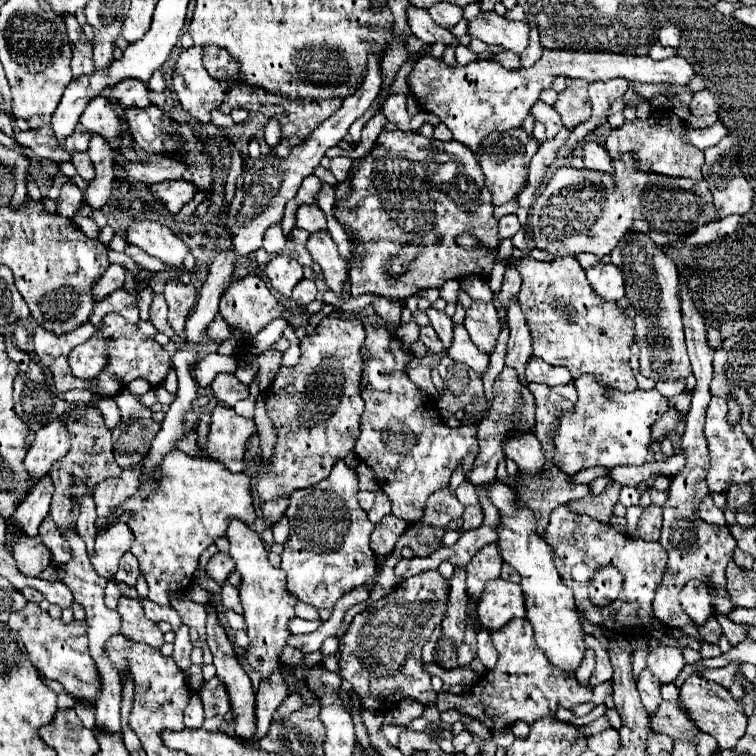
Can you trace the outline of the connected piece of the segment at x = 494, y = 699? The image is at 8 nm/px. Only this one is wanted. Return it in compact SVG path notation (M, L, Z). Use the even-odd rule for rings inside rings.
M527 618L509 620L499 632L491 634L493 644L499 652L497 666L489 670L465 696L439 692L437 694L437 708L439 712L457 708L461 714L469 714L471 718L483 722L489 730L503 730L513 726L517 720L525 720L527 724L553 716L559 708L575 708L585 704L593 696L591 684L581 684L573 672L563 672L555 668L547 660L547 656L537 648L533 638L533 628Z

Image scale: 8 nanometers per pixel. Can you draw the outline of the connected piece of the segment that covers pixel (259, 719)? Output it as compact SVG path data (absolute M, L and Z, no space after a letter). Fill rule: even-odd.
M271 676L271 680L261 682L257 694L255 694L255 736L251 738L253 744L257 744L269 730L269 720L273 712L283 704L287 698L287 688L283 688L283 680L279 676Z

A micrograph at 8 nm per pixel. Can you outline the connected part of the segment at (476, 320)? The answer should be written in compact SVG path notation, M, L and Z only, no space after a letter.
M473 302L465 316L465 328L467 328L473 344L481 352L491 354L495 350L501 322L499 322L497 310L491 302Z

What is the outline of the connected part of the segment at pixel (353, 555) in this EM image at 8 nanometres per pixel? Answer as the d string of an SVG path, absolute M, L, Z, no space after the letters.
M343 460L335 464L327 480L319 482L313 488L303 488L299 492L291 494L291 504L287 508L287 518L289 518L289 528L291 536L283 544L283 554L281 554L281 568L287 572L287 588L293 592L301 602L311 604L319 610L321 620L327 620L333 612L335 602L355 590L361 588L367 580L377 576L377 558L369 546L371 532L375 528L373 522L369 522L367 512L359 506L357 502L357 492L359 492L359 480L355 470L347 468Z

